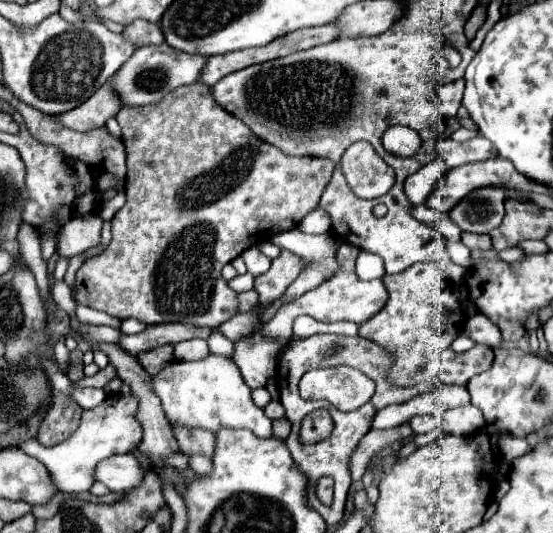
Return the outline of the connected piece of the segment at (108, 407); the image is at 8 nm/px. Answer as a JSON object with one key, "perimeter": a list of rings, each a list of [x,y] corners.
{"perimeter":[[[114,393],[108,395],[98,407],[84,411],[80,427],[66,441],[54,447],[44,447],[36,439],[26,439],[16,443],[16,447],[20,447],[24,453],[36,457],[46,465],[60,493],[70,493],[70,495],[80,493],[94,485],[94,469],[98,461],[104,461],[104,457],[112,457],[118,453],[130,453],[140,445],[142,425],[136,419],[136,411],[138,411],[138,399],[134,397],[134,393],[128,395]]]}

